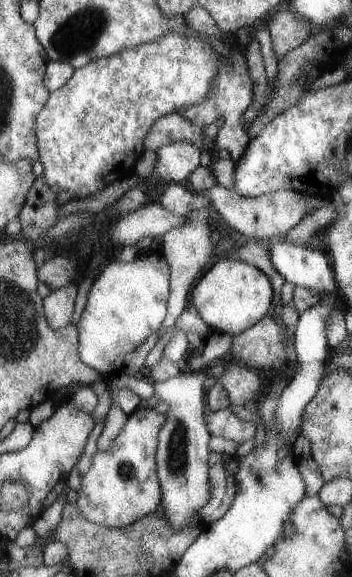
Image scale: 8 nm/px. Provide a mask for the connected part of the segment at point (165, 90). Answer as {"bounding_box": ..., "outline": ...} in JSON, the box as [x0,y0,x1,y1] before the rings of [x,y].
{"bounding_box":[35,33,220,200],"outline":[[[166,33],[165,35],[159,36],[157,40],[148,41],[146,44],[141,44],[134,48],[124,49],[119,53],[90,61],[87,65],[77,68],[65,85],[62,85],[59,89],[49,94],[43,109],[41,109],[37,117],[35,117],[36,138],[39,152],[38,159],[43,164],[43,173],[41,176],[43,176],[45,183],[47,183],[56,194],[60,191],[67,191],[67,193],[71,193],[77,200],[99,193],[117,177],[117,175],[113,175],[113,173],[119,169],[121,163],[125,163],[125,157],[127,157],[127,155],[135,155],[135,145],[137,145],[139,139],[141,139],[141,154],[144,153],[144,139],[151,131],[155,121],[164,115],[179,111],[179,109],[187,104],[199,104],[207,97],[215,81],[219,62],[220,55],[215,52],[215,48],[203,38],[181,35],[178,33]]]}

